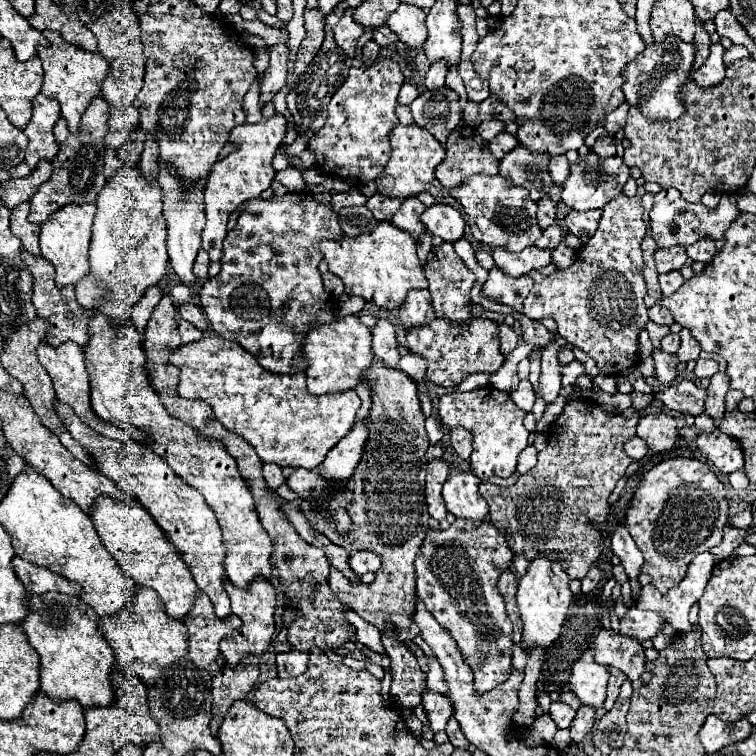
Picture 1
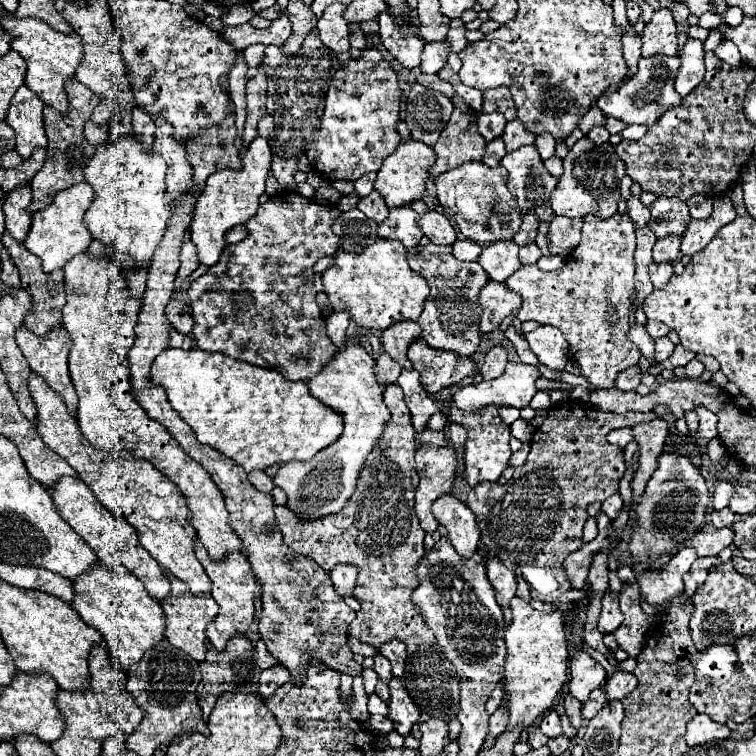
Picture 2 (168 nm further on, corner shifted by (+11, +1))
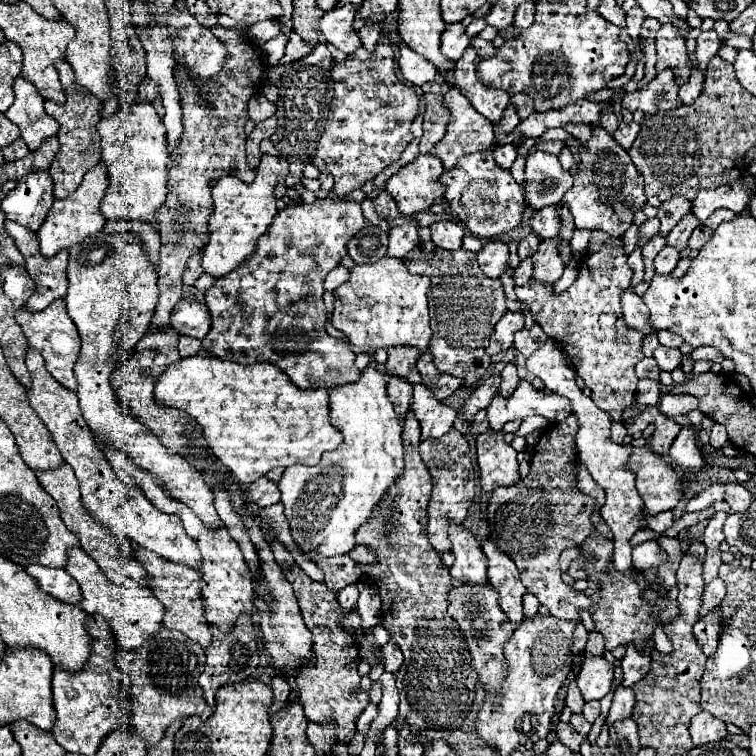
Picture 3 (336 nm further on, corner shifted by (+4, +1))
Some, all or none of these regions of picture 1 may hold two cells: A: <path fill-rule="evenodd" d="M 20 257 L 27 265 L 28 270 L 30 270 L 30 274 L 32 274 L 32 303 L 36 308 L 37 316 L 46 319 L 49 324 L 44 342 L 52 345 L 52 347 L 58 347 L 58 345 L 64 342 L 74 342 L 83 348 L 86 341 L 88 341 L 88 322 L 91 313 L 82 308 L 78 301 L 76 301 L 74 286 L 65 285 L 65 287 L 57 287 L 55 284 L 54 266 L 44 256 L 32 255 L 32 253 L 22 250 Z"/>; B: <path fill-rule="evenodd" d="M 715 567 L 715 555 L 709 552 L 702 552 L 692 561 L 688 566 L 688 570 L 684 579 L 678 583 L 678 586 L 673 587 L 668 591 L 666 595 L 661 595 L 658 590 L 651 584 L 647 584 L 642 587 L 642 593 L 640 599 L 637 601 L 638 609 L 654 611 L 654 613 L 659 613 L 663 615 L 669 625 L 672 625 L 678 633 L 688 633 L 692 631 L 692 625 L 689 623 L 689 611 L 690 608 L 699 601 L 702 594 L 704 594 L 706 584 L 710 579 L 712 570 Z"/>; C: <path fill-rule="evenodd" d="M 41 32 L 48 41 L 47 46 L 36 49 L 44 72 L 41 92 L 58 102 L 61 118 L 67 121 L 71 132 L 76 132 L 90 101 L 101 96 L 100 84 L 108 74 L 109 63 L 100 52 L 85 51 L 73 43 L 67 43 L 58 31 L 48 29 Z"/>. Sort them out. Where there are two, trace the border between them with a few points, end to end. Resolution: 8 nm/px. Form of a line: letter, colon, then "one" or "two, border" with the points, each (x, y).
A: one
B: one
C: one

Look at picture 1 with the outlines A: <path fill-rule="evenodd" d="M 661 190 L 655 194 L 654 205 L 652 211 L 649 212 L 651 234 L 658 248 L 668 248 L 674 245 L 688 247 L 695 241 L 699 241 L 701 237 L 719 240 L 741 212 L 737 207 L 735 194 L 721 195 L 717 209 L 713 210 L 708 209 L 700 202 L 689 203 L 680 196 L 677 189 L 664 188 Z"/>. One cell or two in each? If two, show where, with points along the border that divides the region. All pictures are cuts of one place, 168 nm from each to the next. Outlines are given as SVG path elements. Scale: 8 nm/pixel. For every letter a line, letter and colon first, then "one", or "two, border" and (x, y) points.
A: one

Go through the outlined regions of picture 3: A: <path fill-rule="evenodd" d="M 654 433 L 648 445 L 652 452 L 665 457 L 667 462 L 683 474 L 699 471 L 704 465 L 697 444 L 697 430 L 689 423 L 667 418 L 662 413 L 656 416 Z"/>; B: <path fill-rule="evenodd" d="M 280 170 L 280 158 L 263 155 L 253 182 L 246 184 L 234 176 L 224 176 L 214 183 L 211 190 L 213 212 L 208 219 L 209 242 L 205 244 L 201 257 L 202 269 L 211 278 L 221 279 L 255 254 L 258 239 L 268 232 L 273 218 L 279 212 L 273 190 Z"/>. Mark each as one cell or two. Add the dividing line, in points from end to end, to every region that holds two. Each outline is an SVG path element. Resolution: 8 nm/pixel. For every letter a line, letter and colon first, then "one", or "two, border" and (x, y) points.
A: two, border (682, 423), (673, 440), (666, 457)
B: one

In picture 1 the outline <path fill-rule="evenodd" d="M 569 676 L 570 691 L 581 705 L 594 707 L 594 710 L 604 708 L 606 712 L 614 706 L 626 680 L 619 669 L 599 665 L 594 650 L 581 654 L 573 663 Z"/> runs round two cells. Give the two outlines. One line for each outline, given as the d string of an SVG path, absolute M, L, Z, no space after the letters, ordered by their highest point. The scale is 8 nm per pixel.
M594 650L581 654L573 663L569 676L570 691L576 695L581 705L594 707L594 710L601 709L607 697L609 668L595 661Z
M609 667L609 679L607 681L607 697L602 704L602 708L606 712L610 711L614 706L614 702L618 698L620 689L622 688L623 683L626 680L624 673L621 673L619 669Z

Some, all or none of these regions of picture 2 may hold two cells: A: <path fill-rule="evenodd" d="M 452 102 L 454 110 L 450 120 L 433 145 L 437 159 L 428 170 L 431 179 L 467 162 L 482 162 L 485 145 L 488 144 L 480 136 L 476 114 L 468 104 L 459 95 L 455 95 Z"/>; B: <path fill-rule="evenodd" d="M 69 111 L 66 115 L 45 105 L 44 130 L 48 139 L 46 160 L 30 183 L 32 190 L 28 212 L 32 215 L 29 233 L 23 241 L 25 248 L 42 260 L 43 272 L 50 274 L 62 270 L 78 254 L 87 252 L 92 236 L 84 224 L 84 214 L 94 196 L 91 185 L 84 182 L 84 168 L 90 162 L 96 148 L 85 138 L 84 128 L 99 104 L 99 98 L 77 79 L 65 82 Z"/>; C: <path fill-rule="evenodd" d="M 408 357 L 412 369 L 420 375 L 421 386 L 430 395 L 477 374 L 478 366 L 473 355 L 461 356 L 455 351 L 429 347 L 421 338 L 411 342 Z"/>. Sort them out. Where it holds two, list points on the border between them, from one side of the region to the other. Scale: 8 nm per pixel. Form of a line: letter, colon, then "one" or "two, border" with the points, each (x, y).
A: one
B: two, border (83, 181), (62, 189), (43, 209), (32, 215)
C: one

